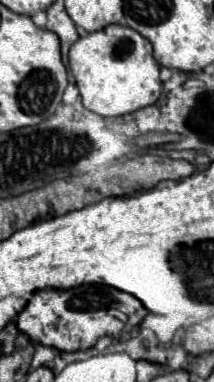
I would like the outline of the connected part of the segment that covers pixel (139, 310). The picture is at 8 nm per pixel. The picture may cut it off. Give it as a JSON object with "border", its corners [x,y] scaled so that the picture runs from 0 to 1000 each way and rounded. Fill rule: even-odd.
{"border":[[[379,746],[313,762],[164,762],[117,809],[79,825],[79,861],[117,872],[164,903],[229,903],[276,919],[369,919],[435,908],[463,882],[565,882],[575,866],[612,866],[631,851],[650,851],[678,825],[687,809],[603,767],[500,746]],[[519,809],[547,809],[565,825],[584,825],[584,851],[575,830],[537,830]]]}

